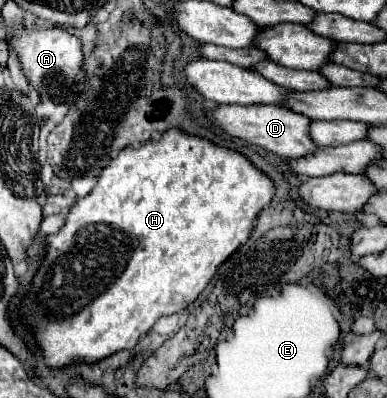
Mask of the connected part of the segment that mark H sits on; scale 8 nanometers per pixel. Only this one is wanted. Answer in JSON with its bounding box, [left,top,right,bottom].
[24,127,276,369]

